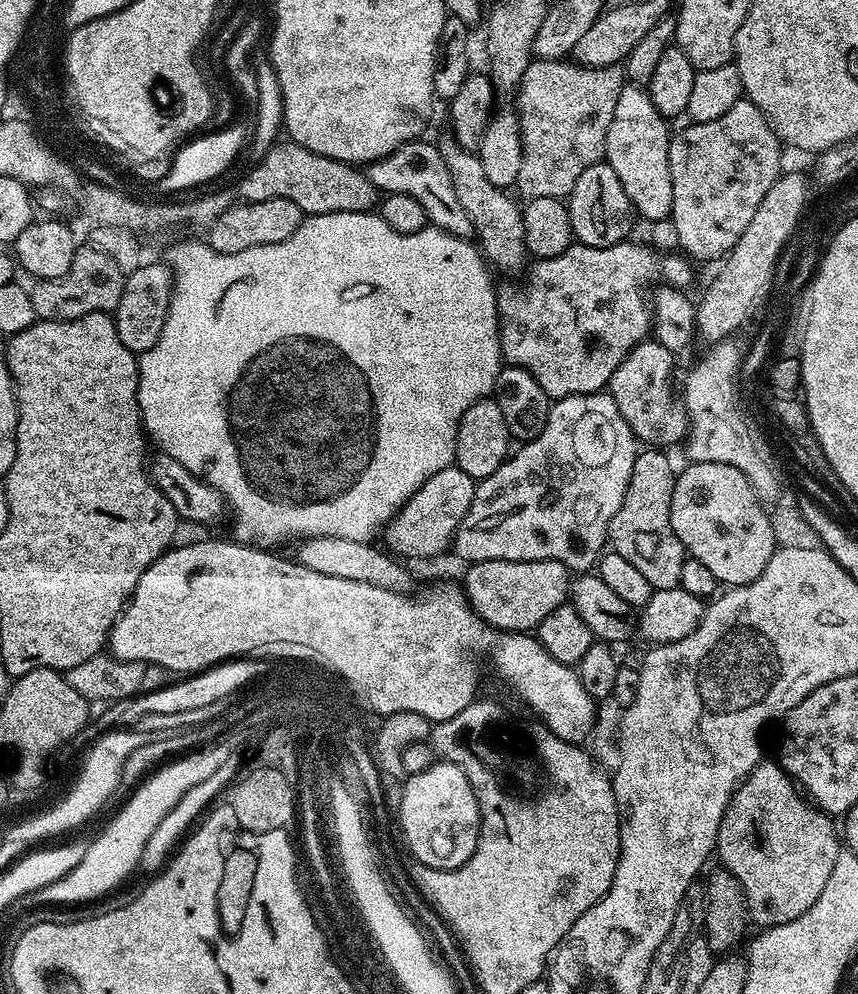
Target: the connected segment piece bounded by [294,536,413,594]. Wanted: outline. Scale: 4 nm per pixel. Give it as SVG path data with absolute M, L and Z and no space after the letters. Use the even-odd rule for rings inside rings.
M309 536L299 541L300 549L294 553L294 559L310 570L318 570L318 574L330 574L330 578L350 578L350 582L370 582L370 586L382 586L382 590L411 593L411 570L403 568L400 565L403 563L389 555L383 547L380 549L376 546L372 542L354 542L350 538Z

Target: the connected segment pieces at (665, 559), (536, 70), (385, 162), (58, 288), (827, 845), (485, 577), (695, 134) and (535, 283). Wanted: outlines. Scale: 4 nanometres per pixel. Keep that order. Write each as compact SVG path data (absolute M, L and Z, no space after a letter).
M640 450L636 453L634 470L630 474L630 484L626 486L626 494L622 498L622 506L618 506L618 514L608 527L607 543L611 551L622 554L640 573L650 582L653 590L661 588L675 588L682 578L682 562L686 553L678 534L674 534L674 526L670 522L670 502L676 485L677 469L672 469L668 456L664 450Z
M533 59L522 74L518 89L518 115L522 138L522 170L518 189L524 198L566 198L574 182L590 166L604 160L606 134L618 94L624 89L623 67L581 66L571 59Z
M424 138L411 140L381 160L372 161L367 165L366 174L377 193L410 194L410 198L417 199L422 210L426 210L431 227L465 238L473 235L470 214L466 214L462 201L458 199L454 182L450 182L450 170L446 170L446 162L442 162L442 154L435 143L427 144Z
M77 247L74 262L62 278L42 280L31 285L34 314L41 320L73 320L91 312L111 313L118 306L124 289L125 273L101 247Z
M765 759L751 774L736 787L732 801L724 812L718 830L715 851L720 852L719 863L727 868L744 891L744 899L748 906L748 915L760 926L785 924L794 922L814 902L818 902L818 894L826 887L830 874L834 871L834 862L842 850L842 840L833 817L820 811L815 804L802 795L795 780L784 773L775 759Z
M478 562L468 564L462 587L470 605L492 628L501 632L531 633L546 618L558 610L570 596L570 573L562 562Z
M747 98L730 106L730 110L726 110L722 118L714 118L714 122L689 123L687 127L668 141L670 178L674 182L674 206L670 218L674 222L674 230L678 230L680 248L689 257L719 261L731 252L738 238L742 238L742 230L746 230L750 218L754 218L762 198L766 198L766 190L770 190L770 186L774 186L774 182L782 175L782 141L762 110L758 110L758 106L754 106Z
M573 242L566 251L552 258L545 260L537 259L536 265L532 269L527 269L528 277L525 278L524 284L520 284L515 288L512 284L499 285L496 294L496 305L498 306L498 314L500 315L500 354L501 357L511 367L526 370L534 378L534 382L538 382L538 386L542 386L542 390L553 401L563 400L565 396L585 396L591 392L598 392L608 387L608 380L614 374L614 370L618 370L618 366L622 362L622 358L626 358L626 354L630 354L630 350L634 346L638 346L649 335L650 329L653 327L654 321L650 311L650 300L640 288L644 288L648 284L648 280L656 280L661 276L665 285L674 287L679 290L687 289L687 284L692 280L692 268L687 264L689 261L680 254L664 254L661 255L657 249L647 244L637 244L635 242L621 242L611 244L605 248L595 248L589 244L581 244Z

